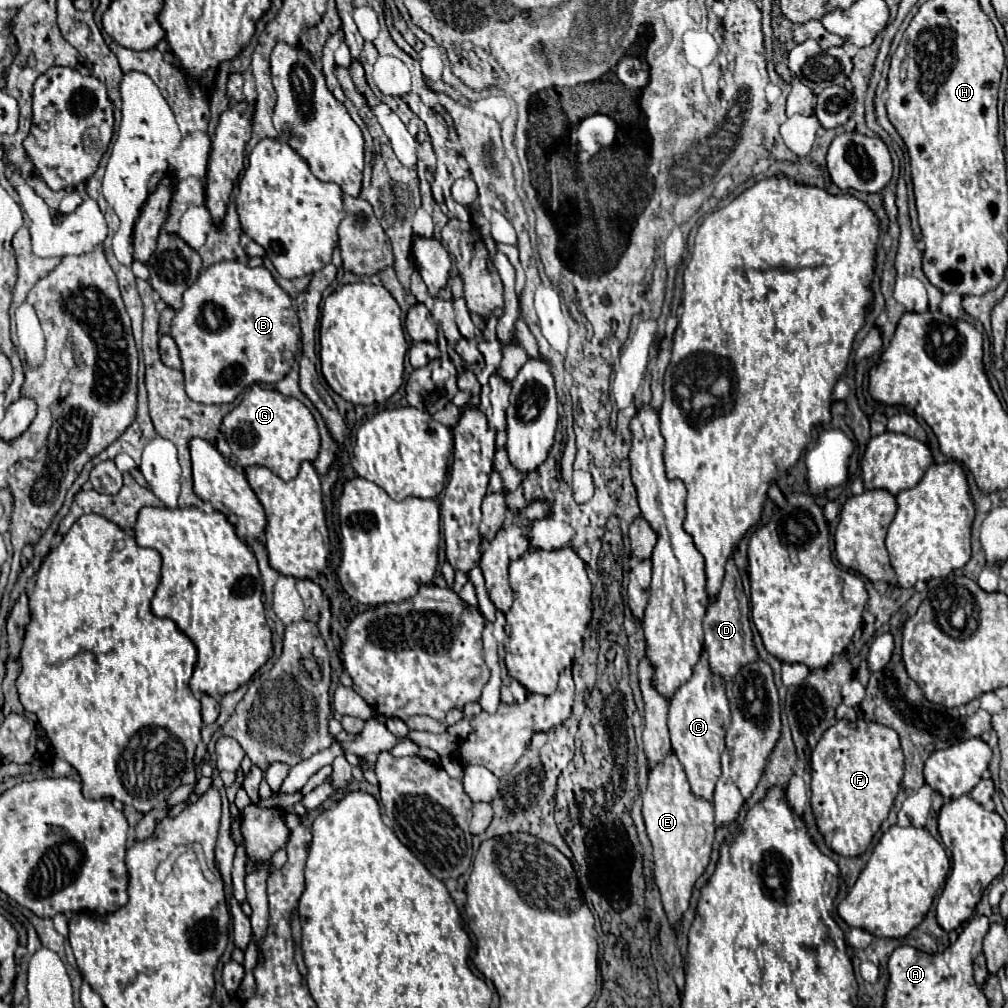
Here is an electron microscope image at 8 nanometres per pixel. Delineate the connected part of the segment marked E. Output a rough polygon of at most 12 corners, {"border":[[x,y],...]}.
{"border":[[673,750],[649,770],[653,876],[677,926],[709,864],[713,804]]}

